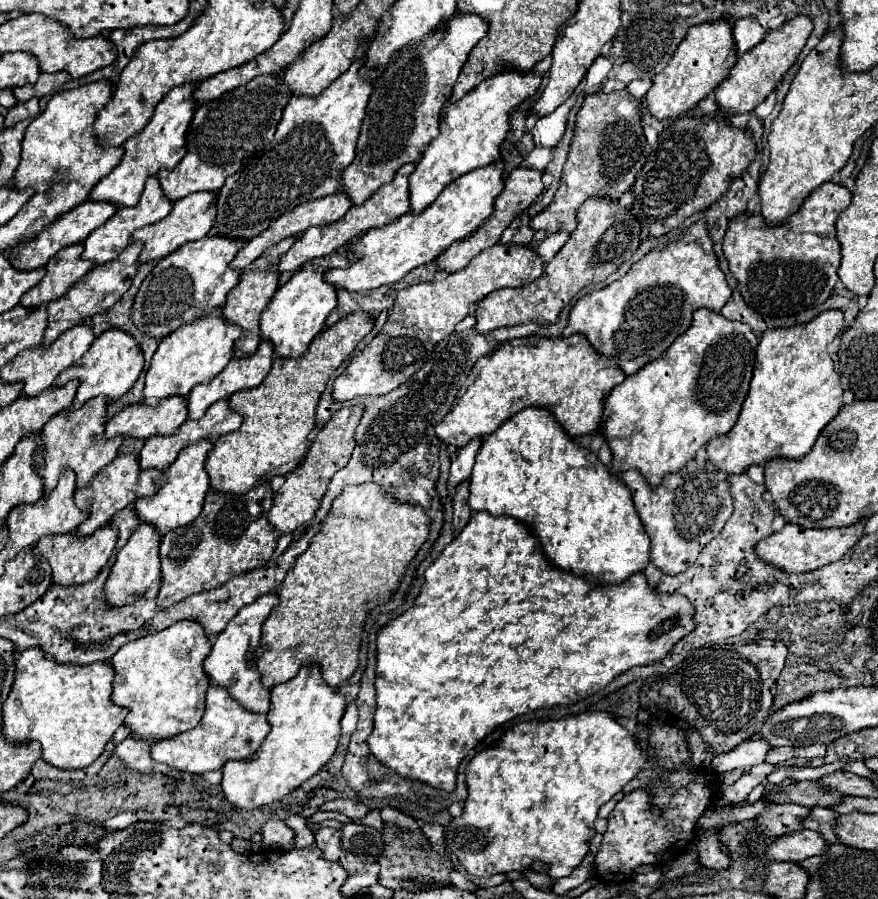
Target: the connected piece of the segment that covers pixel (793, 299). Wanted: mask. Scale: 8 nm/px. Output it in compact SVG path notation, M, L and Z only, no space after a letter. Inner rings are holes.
M824 182L804 200L802 208L782 224L768 226L762 214L748 212L742 212L742 216L730 222L724 236L724 256L750 308L764 316L786 320L786 326L794 326L798 324L798 312L828 300L838 280L836 272L840 266L836 218L850 200L852 194L846 186Z

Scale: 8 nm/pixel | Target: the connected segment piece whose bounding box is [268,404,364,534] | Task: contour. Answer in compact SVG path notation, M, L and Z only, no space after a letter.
M362 404L346 406L346 408L336 410L332 414L332 418L322 426L322 430L316 434L304 462L286 476L286 482L276 492L274 504L272 504L270 512L268 512L268 520L278 532L288 534L288 532L296 530L298 526L306 524L308 520L312 520L316 516L318 504L320 504L322 496L326 494L332 476L338 470L342 470L348 464L350 456L352 456L352 450L356 446L354 444L354 432L358 428L358 420L362 418L362 412L364 412Z

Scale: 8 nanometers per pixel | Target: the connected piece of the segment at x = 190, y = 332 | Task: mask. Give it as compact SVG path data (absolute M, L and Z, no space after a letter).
M218 308L214 316L206 316L206 320L198 320L198 324L186 324L186 328L178 328L174 336L166 336L166 340L160 342L146 372L144 402L156 406L158 400L174 394L188 396L196 384L206 384L212 380L230 362L230 352L234 352L234 340L238 340L238 336L238 328L222 320L222 308Z

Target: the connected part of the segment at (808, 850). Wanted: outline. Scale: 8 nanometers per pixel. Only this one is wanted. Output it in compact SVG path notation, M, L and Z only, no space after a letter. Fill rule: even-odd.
M802 830L792 832L786 836L780 836L770 844L770 852L766 852L766 860L778 860L778 862L802 862L810 856L822 854L828 844L818 832Z

